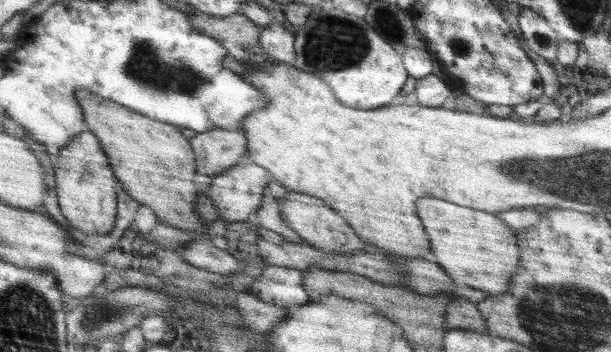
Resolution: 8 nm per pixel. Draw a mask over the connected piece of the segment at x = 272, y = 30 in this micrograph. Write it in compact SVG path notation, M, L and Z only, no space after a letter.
M281 22L262 27L258 41L270 58L291 64L296 58L295 34L288 32Z

